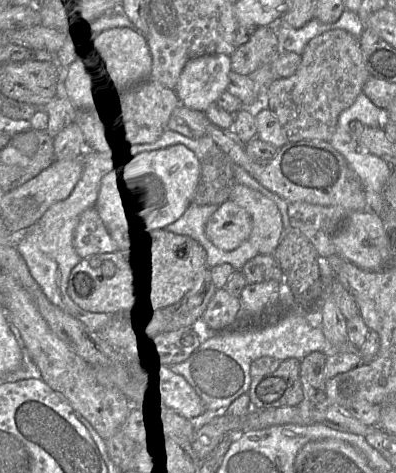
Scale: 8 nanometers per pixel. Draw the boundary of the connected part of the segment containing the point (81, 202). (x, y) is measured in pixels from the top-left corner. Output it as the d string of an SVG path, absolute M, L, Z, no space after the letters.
M166 130L159 139L150 144L130 147L113 155L86 151L85 154L80 156L83 160L82 176L70 195L52 204L34 225L16 238L18 252L25 260L31 276L48 300L64 312L80 320L92 331L101 330L110 320L111 314L92 312L81 308L68 296L66 291L69 274L73 267L82 259L74 248L74 232L80 216L86 209L95 207L101 179L105 172L127 161L127 159L134 159L141 155L150 154L150 152L160 148L162 150L177 144L184 145L193 151L201 162L207 161L208 158L222 151L210 136L205 135L201 138L192 139L171 130Z

